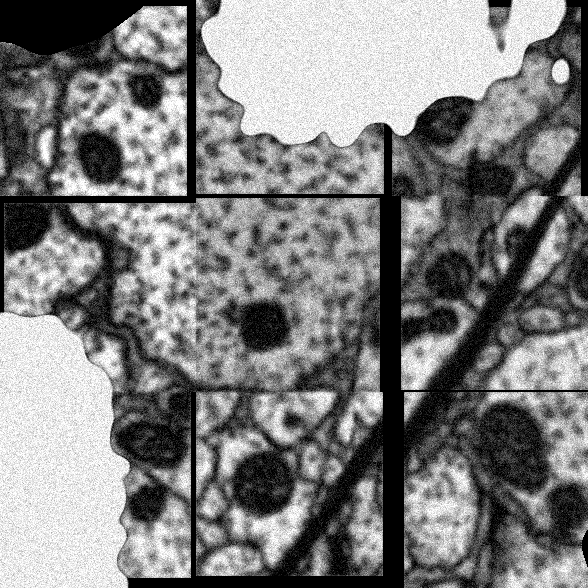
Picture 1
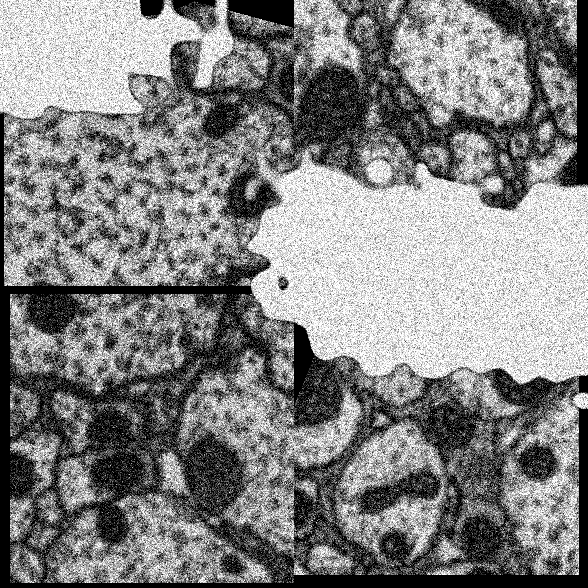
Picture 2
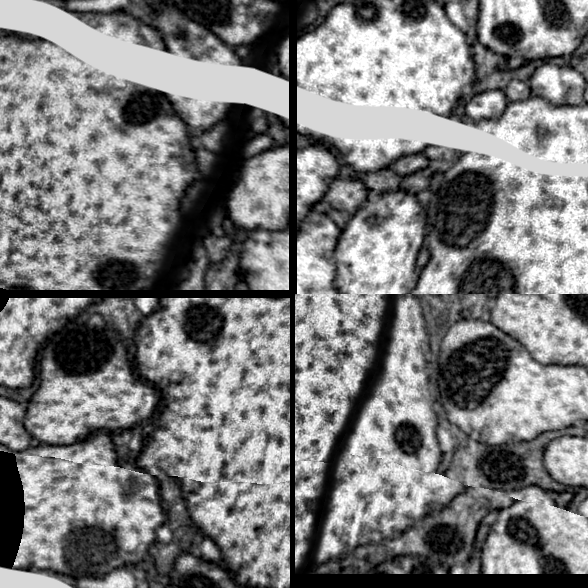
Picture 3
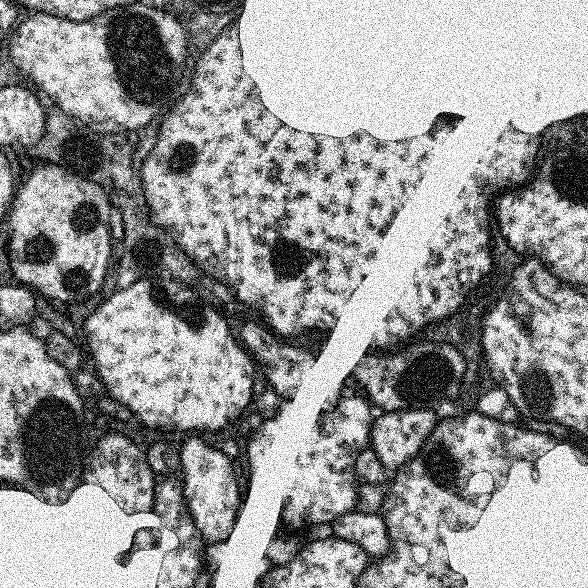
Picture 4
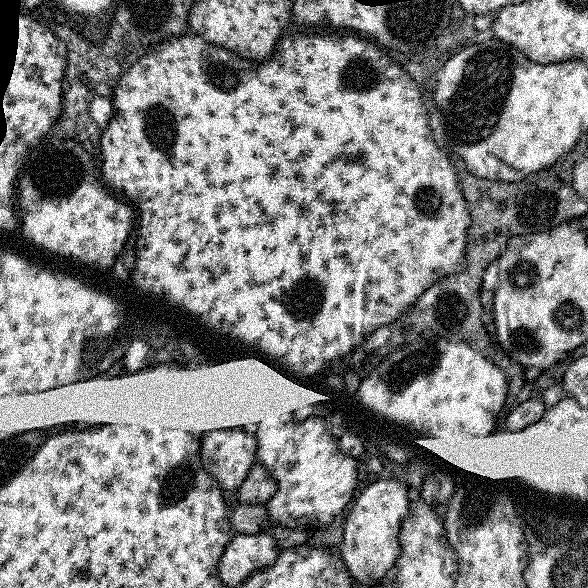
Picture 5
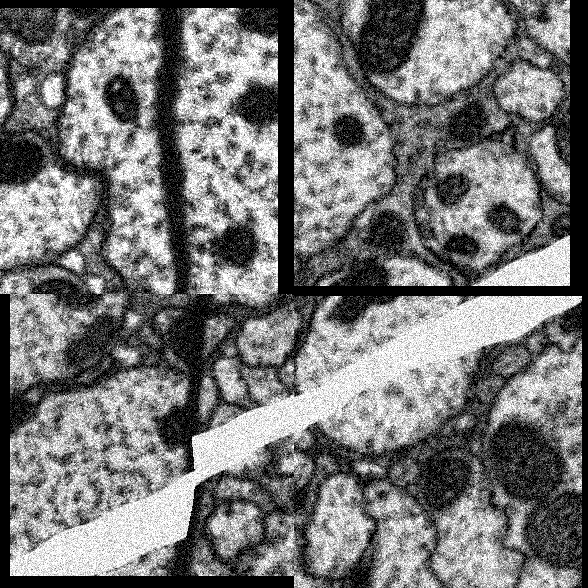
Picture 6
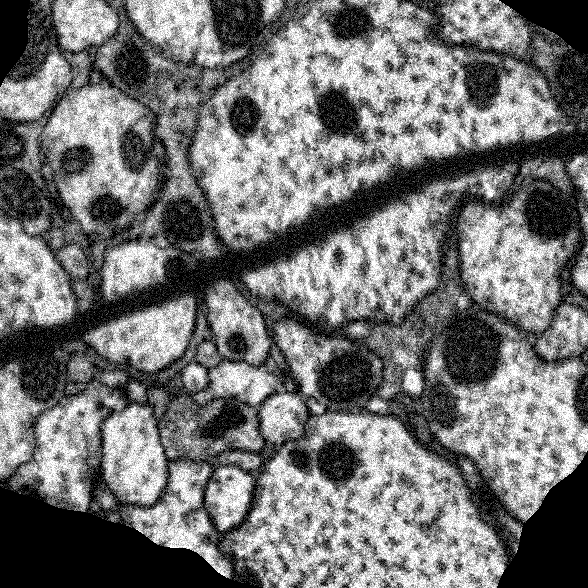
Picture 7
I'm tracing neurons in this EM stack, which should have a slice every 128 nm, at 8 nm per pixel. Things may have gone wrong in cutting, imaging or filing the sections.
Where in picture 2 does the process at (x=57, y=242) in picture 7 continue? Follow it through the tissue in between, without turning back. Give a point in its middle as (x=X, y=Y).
(x=350, y=3)

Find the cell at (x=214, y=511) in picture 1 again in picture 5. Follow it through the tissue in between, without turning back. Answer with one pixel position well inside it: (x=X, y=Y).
(x=258, y=488)

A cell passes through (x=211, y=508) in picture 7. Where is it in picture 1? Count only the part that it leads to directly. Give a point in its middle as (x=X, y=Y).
(x=236, y=562)

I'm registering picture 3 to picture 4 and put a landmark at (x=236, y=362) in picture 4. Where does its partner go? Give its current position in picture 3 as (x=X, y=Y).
(x=313, y=44)

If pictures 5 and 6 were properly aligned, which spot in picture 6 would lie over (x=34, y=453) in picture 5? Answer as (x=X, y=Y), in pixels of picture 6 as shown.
(x=23, y=413)

